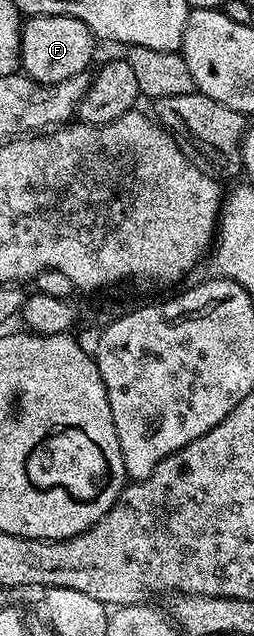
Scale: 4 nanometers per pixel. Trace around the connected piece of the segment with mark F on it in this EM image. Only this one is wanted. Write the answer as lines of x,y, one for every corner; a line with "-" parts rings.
33,16
24,23
19,47
22,71
38,84
56,84
92,66
97,38
85,22
72,16

